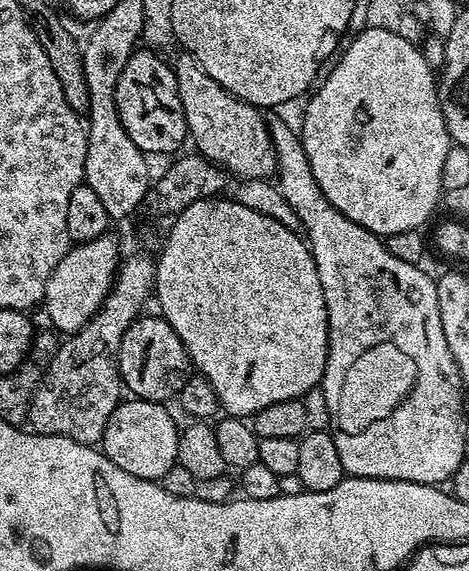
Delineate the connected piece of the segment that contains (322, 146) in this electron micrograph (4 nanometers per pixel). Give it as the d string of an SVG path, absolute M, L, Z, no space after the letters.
M367 27L357 34L353 40L354 42L346 50L344 50L345 48L341 50L341 53L343 52L342 58L340 58L340 53L340 56L334 61L334 70L325 74L317 88L309 94L309 97L311 96L310 102L307 103L306 114L302 117L300 136L304 151L308 155L308 163L312 167L312 175L316 175L316 183L320 183L320 191L324 191L328 203L332 203L332 207L336 207L336 211L348 215L348 219L352 219L352 223L360 223L360 227L378 234L379 237L385 239L400 231L421 230L422 224L433 215L434 208L440 205L443 200L442 172L444 171L444 159L448 156L452 144L450 132L444 123L444 115L438 102L438 82L435 70L428 67L422 50L417 44L402 38L393 29L384 30Z

